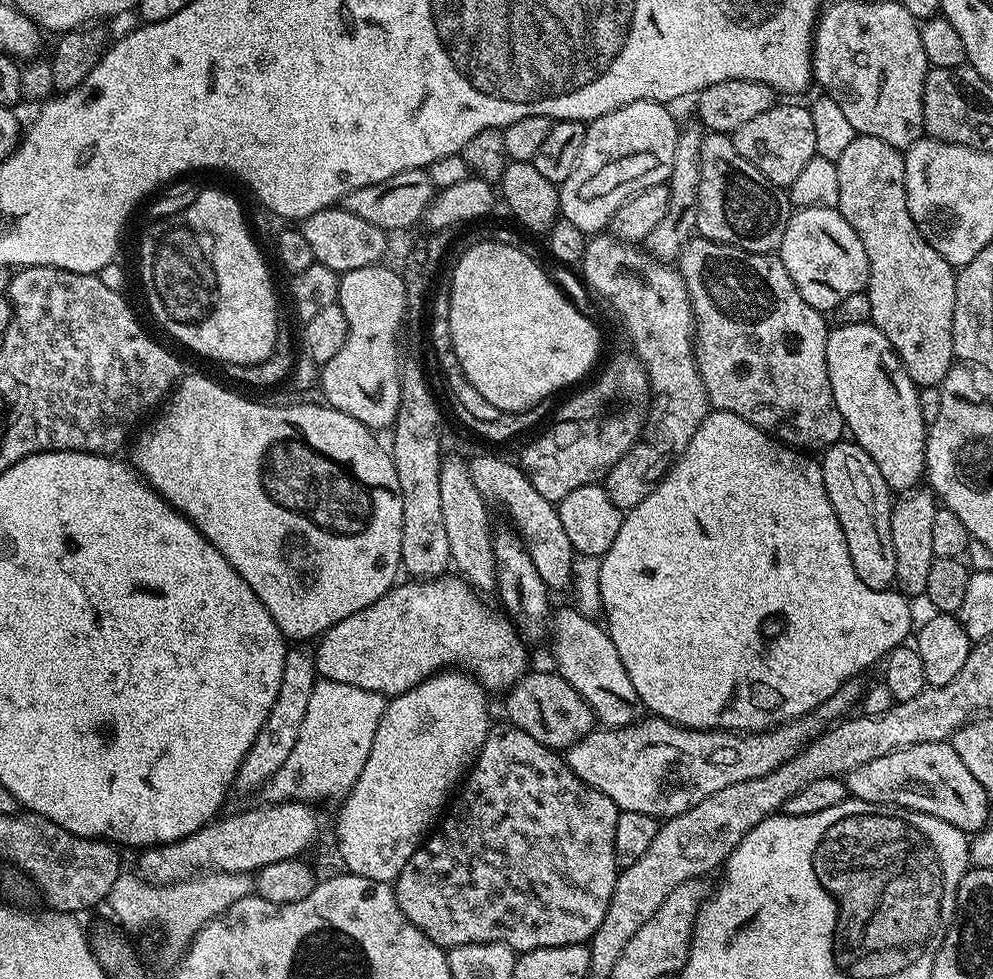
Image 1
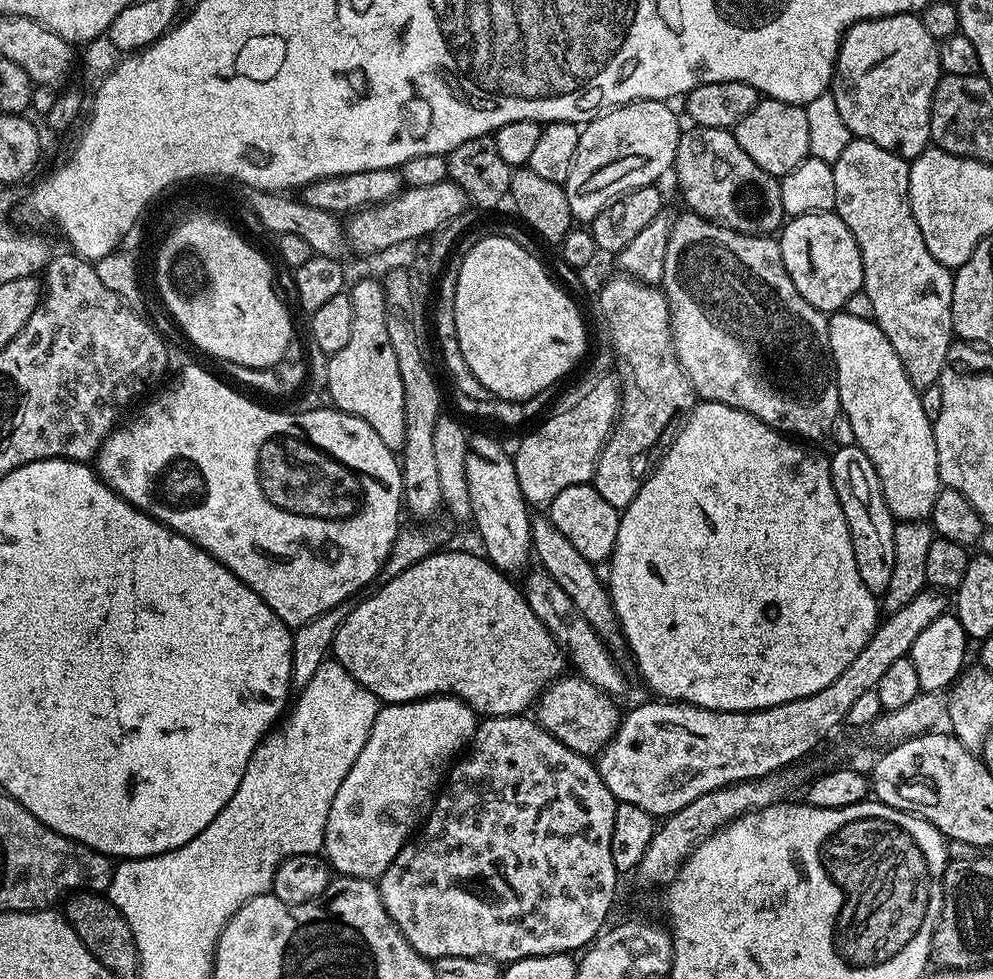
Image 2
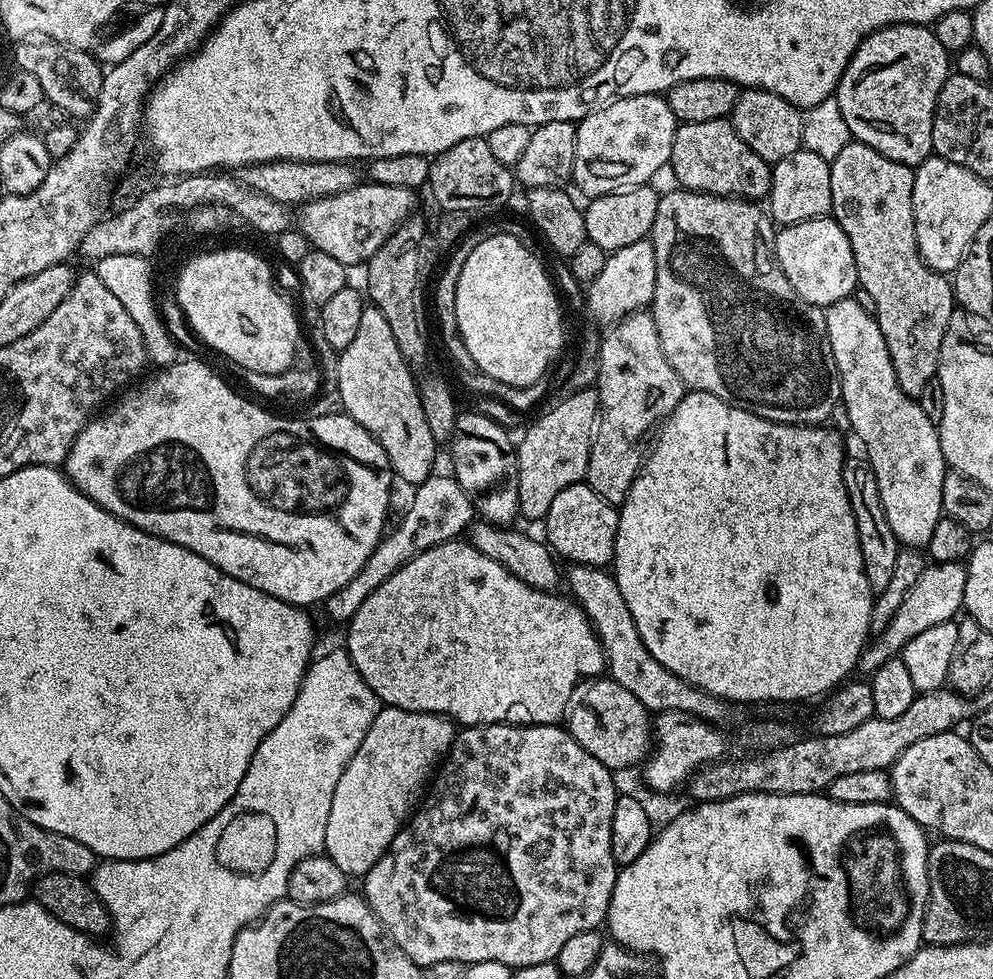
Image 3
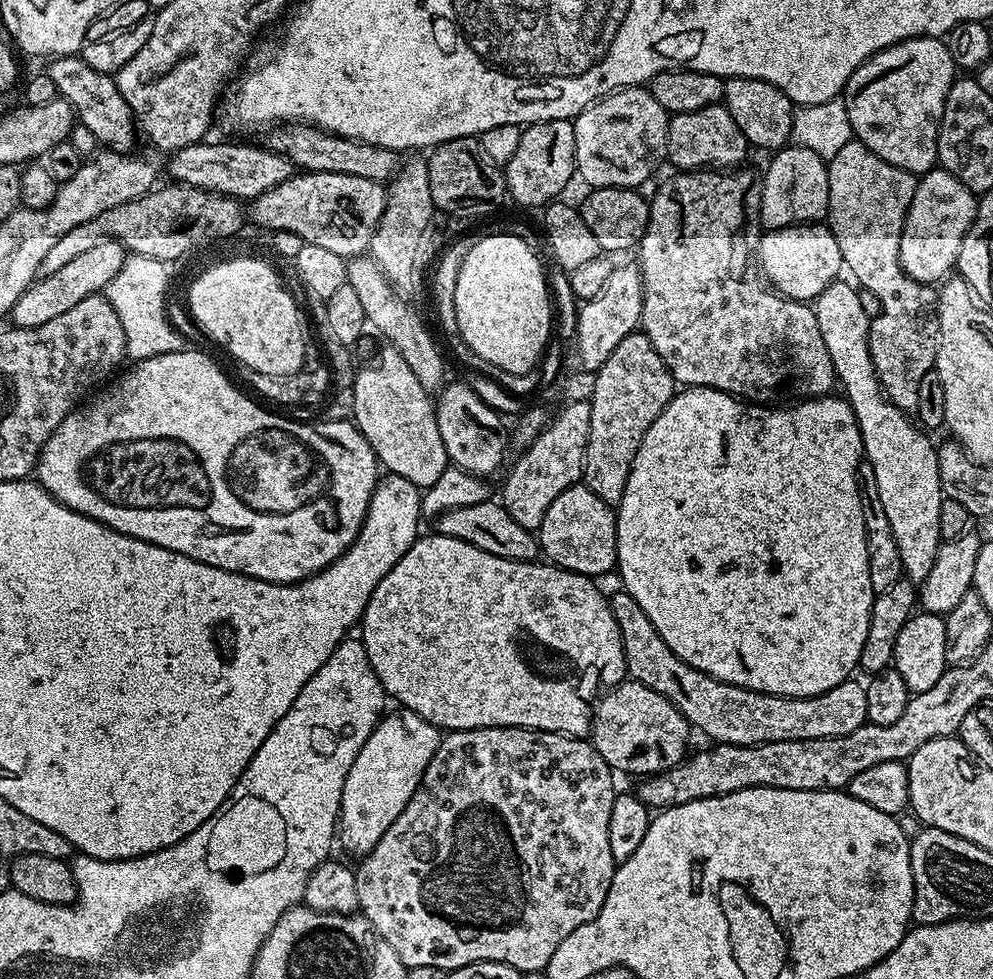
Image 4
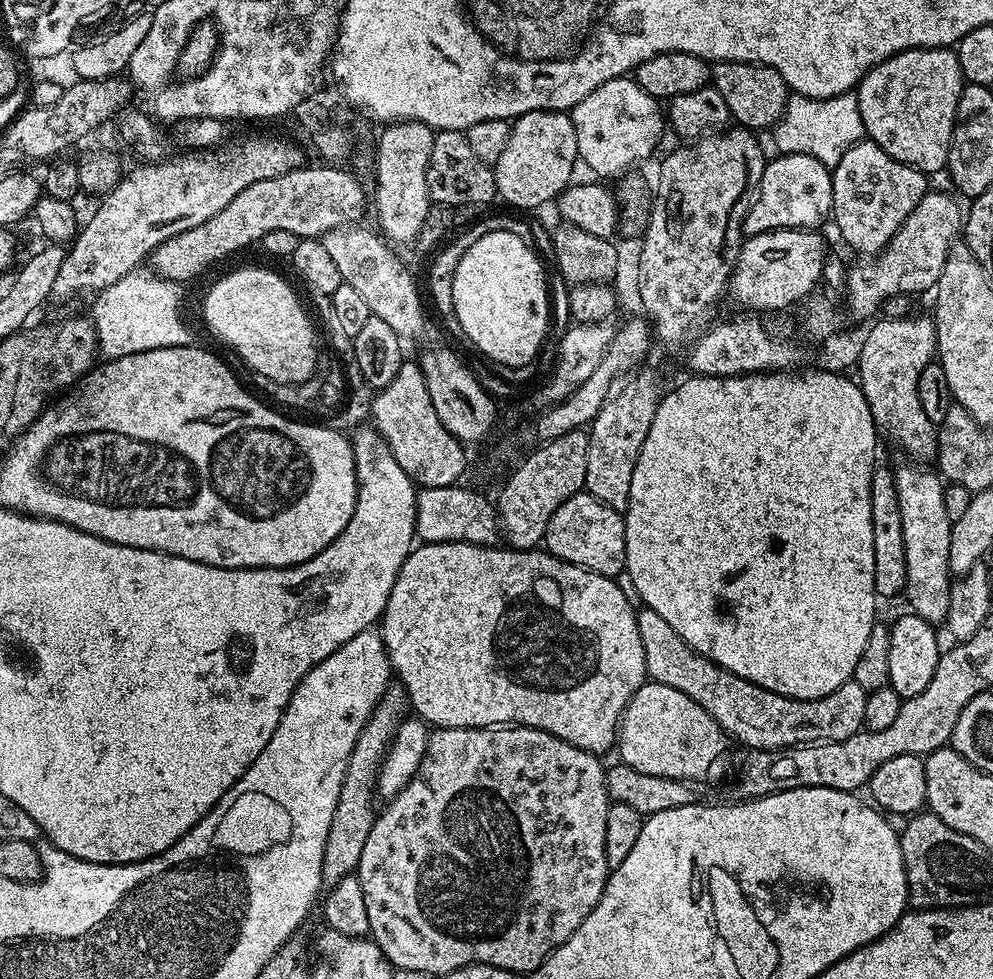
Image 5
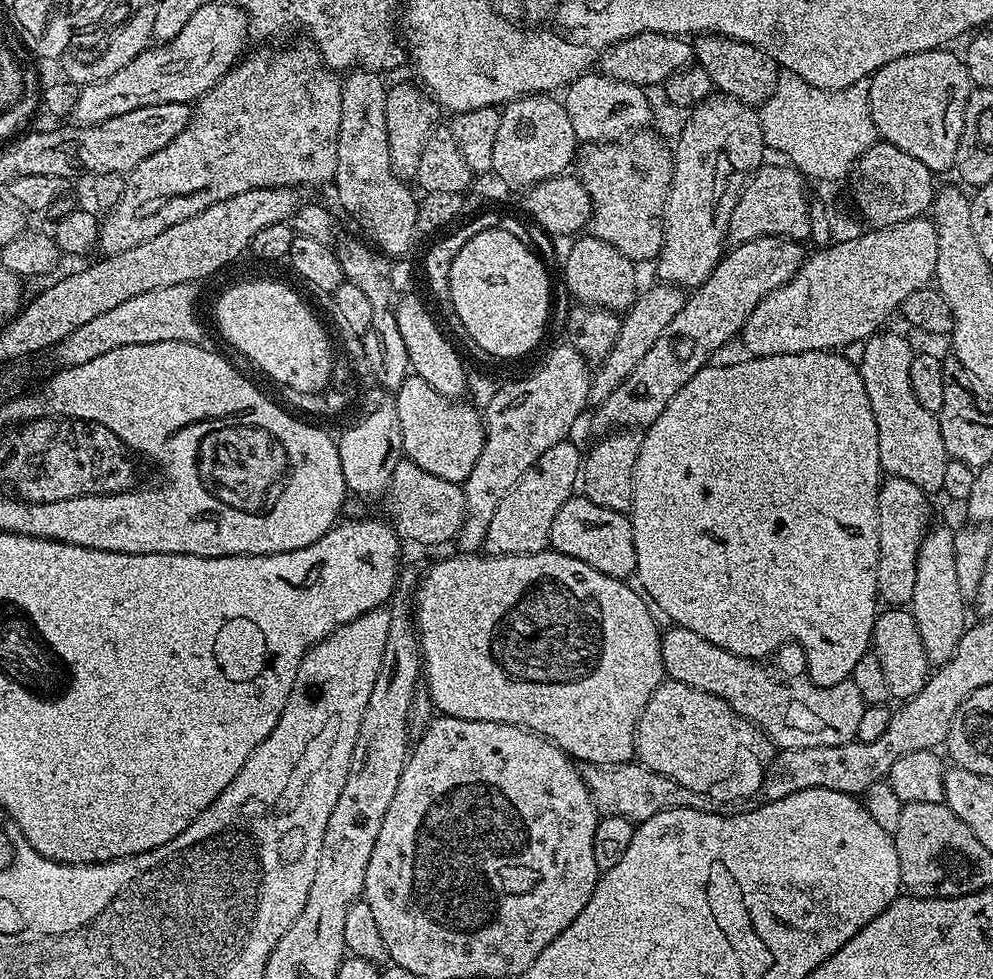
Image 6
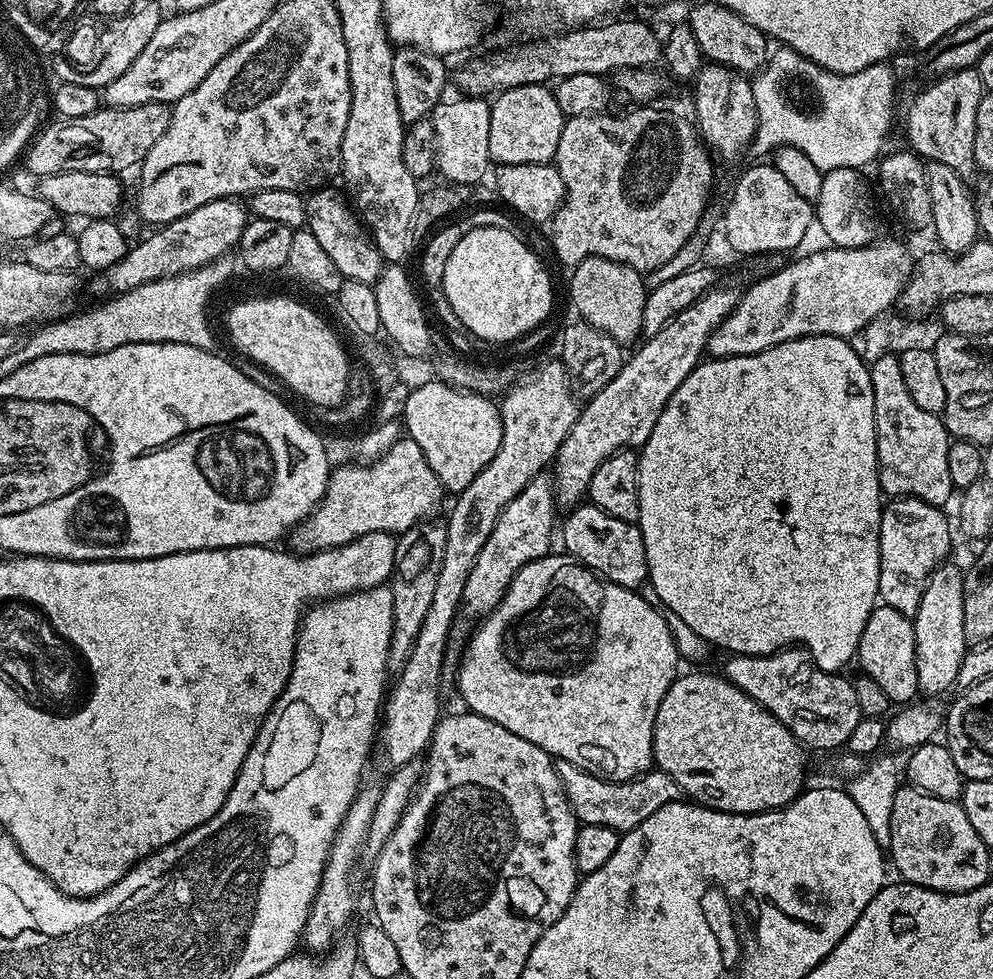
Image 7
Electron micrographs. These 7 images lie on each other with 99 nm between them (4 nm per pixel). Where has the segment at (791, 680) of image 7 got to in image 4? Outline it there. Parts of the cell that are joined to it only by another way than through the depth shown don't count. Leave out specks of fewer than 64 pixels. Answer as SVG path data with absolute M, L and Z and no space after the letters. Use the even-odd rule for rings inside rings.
M617 590L611 593L610 603L614 622L618 622L618 630L622 638L622 650L624 651L624 661L628 667L627 675L631 679L642 682L642 686L650 686L662 698L666 698L679 710L693 729L705 732L709 736L709 741L716 744L769 744L770 742L782 742L783 740L821 740L822 738L838 738L858 730L868 723L866 714L866 690L861 681L856 678L843 680L834 690L826 690L826 694L817 696L771 696L765 692L755 692L742 686L734 686L682 662L662 642L662 634L654 630L650 618L642 614L642 606L634 602L634 598L626 591Z

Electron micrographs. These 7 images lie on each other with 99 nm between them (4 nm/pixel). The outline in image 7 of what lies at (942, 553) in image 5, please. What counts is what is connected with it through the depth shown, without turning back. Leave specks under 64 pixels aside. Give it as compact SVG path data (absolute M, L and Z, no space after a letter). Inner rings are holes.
M945 562L935 568L928 580L926 590L922 594L922 602L918 602L918 610L912 620L914 642L916 643L916 673L918 686L923 695L940 696L948 692L959 681L962 670L962 658L966 655L970 645L966 640L965 625L963 624L963 582L965 573L953 562Z

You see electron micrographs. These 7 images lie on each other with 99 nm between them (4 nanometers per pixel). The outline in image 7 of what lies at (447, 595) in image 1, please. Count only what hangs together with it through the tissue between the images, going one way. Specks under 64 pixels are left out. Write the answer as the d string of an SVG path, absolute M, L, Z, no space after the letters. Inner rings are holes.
M549 554L522 566L518 574L510 582L508 592L502 602L483 620L475 625L476 633L471 633L455 677L460 687L460 696L465 700L467 711L477 712L482 718L490 718L498 722L498 726L506 726L510 734L518 734L518 738L526 738L526 742L534 742L534 746L542 746L548 755L556 760L574 762L582 770L594 774L603 780L632 780L653 767L652 743L654 742L654 722L658 718L658 706L670 690L673 680L678 675L678 667L682 664L676 652L675 640L671 636L670 626L664 620L664 612L650 602L643 601L639 591L623 588L614 582L596 575L590 568L585 568L579 560L567 555Z

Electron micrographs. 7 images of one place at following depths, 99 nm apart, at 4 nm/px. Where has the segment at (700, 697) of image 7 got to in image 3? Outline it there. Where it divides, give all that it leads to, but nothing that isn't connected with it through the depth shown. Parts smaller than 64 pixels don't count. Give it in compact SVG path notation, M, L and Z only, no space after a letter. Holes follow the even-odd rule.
M596 678L584 692L584 697L571 705L566 716L568 732L586 750L586 754L594 754L602 766L609 770L616 768L632 768L641 763L654 747L654 720L648 708L626 690L626 686L618 686L610 678Z

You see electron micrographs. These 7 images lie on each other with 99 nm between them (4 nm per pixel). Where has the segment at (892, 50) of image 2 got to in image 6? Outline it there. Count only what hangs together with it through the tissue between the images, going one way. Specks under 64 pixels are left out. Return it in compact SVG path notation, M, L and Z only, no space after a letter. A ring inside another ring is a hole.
M952 50L903 56L879 68L867 81L870 116L877 137L885 144L898 146L898 150L906 150L910 158L918 158L933 170L955 165L966 102L974 87L963 59L948 51Z

